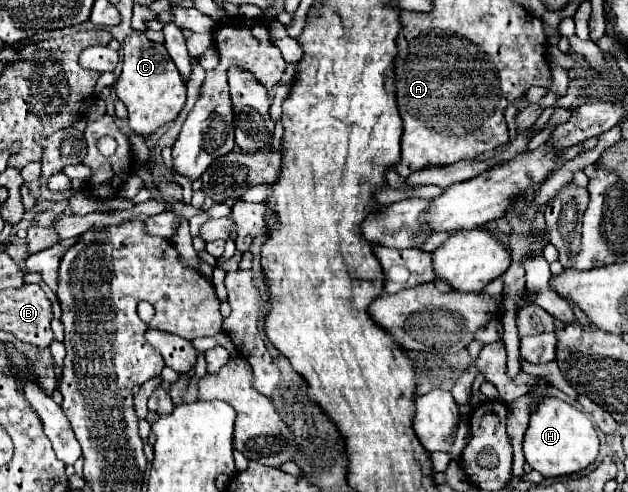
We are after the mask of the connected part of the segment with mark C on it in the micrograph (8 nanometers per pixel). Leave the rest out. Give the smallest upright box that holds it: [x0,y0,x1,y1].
[114,31,186,137]

